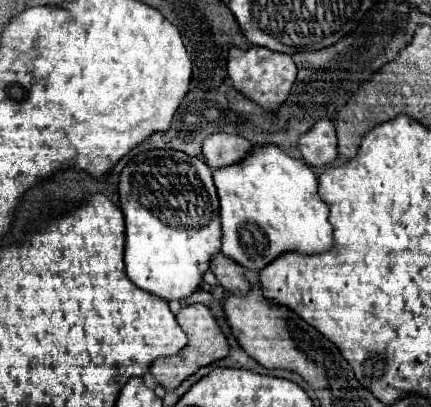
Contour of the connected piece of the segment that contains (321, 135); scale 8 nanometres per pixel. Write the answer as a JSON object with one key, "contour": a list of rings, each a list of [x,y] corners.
{"contour":[[[320,118],[302,138],[298,140],[298,150],[308,166],[326,166],[336,160],[336,132],[328,118]]]}

